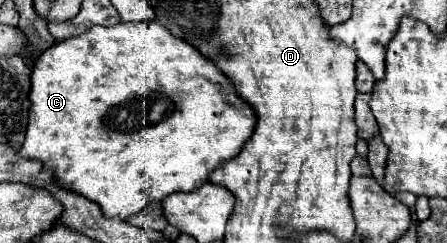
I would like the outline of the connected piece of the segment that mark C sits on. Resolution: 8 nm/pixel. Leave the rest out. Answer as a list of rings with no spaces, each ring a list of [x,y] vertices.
[[[143,21],[143,23],[117,23],[113,27],[101,27],[95,25],[87,33],[79,37],[71,37],[61,41],[59,45],[49,47],[43,55],[39,55],[39,63],[31,67],[31,91],[29,91],[31,107],[29,107],[29,127],[25,131],[25,141],[21,145],[21,155],[25,159],[39,159],[43,163],[43,169],[51,169],[55,175],[55,181],[61,183],[61,187],[67,187],[67,191],[75,191],[77,195],[87,197],[89,201],[97,203],[103,209],[103,215],[107,217],[119,217],[129,219],[131,215],[137,215],[143,211],[143,207],[151,201],[163,201],[167,195],[177,191],[195,191],[199,189],[211,171],[221,167],[221,163],[233,159],[243,143],[251,137],[255,127],[255,115],[251,107],[237,97],[231,81],[225,75],[219,75],[219,69],[213,67],[197,49],[193,49],[189,43],[173,37],[163,25],[157,21]]]

